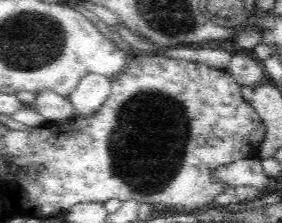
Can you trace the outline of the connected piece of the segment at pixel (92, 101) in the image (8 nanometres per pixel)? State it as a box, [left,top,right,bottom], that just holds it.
[69,73,111,116]

